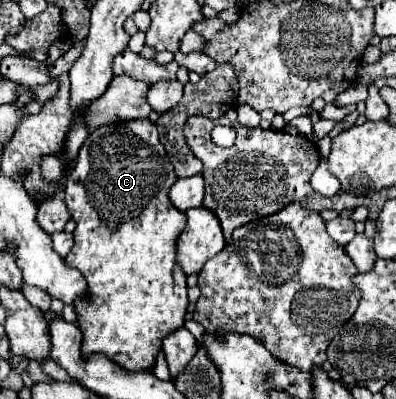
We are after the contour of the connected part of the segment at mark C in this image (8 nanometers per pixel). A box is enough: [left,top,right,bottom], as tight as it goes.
[65,119,189,373]

